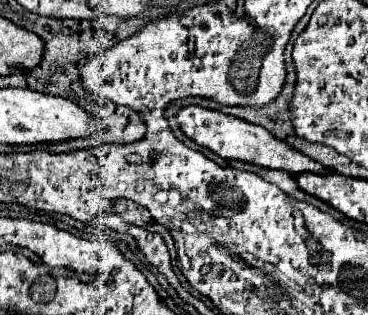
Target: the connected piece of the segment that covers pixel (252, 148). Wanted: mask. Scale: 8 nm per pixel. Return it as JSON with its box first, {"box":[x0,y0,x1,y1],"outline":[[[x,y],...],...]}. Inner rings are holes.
{"box":[177,106,331,176],"outline":[[[185,106],[185,108],[181,108],[179,114],[177,114],[177,120],[179,120],[183,132],[191,140],[195,140],[199,146],[209,148],[211,152],[215,152],[221,158],[227,158],[227,160],[235,158],[235,160],[257,164],[257,166],[265,166],[265,168],[273,168],[273,170],[283,170],[283,172],[289,172],[293,176],[299,176],[301,172],[331,174],[331,170],[327,170],[323,164],[311,160],[309,156],[305,156],[301,152],[297,152],[295,148],[291,148],[283,140],[275,138],[263,126],[249,124],[245,120],[233,118],[233,116],[225,116],[223,112],[207,110],[207,108],[201,108],[201,106]]]}

